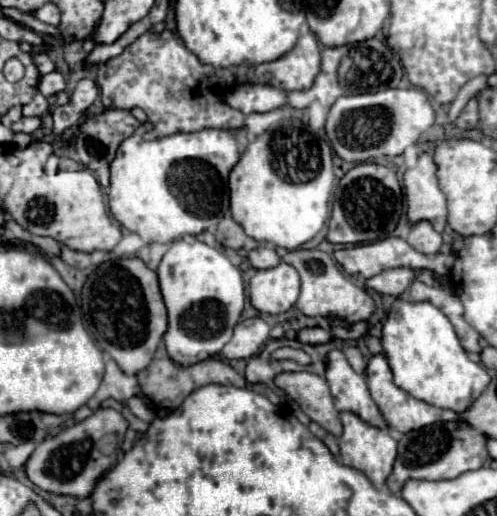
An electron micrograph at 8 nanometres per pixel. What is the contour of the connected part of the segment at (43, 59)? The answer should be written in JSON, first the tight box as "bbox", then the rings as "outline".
{"bbox":[32,53,54,75],"outline":[[[36,53],[36,55],[32,55],[32,61],[34,61],[36,69],[38,69],[42,75],[48,73],[48,71],[54,71],[54,63],[52,63],[52,59],[48,57],[48,53]]]}

